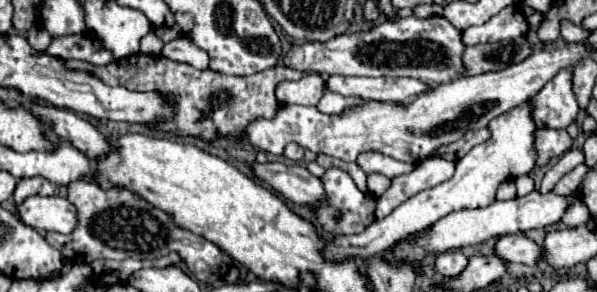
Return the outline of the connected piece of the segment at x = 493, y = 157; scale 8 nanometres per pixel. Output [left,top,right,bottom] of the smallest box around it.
[327,101,537,259]

